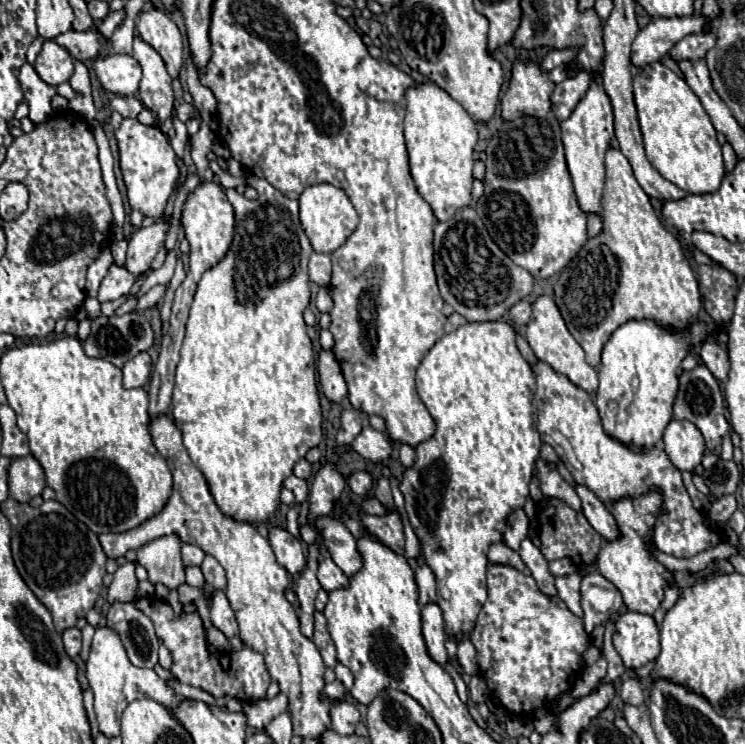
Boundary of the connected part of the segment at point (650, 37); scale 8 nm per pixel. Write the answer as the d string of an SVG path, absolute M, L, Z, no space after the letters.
M687 16L687 18L653 18L633 40L631 64L643 68L651 62L661 60L681 38L687 34L701 32L705 26L703 16Z

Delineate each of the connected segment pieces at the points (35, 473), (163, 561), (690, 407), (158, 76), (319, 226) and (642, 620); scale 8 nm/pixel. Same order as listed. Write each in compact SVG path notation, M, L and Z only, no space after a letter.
M29 454L13 458L9 466L9 496L19 502L29 502L45 488L45 474L41 464Z
M161 536L159 540L151 540L137 548L137 562L149 572L149 580L153 584L161 582L167 588L175 590L185 584L185 566L181 562L181 546L179 536Z
M699 364L693 370L685 370L679 376L679 392L677 392L677 398L673 404L673 418L693 422L701 430L701 434L705 438L705 446L711 452L721 444L723 434L729 430L729 422L725 420L725 404L723 404L719 384L717 384L715 376L703 364Z
M135 36L133 42L133 58L139 62L143 70L143 78L139 82L139 98L153 114L157 114L159 120L167 125L167 133L164 134L173 138L175 129L171 122L171 110L173 110L173 90L171 90L171 76L161 60L161 56L139 36Z
M315 184L303 190L303 194L299 196L299 220L313 250L323 254L331 254L333 250L343 246L359 224L359 216L347 194L331 184Z
M625 612L615 622L613 644L625 664L625 668L633 670L647 662L653 662L659 648L659 628L653 616L639 612Z

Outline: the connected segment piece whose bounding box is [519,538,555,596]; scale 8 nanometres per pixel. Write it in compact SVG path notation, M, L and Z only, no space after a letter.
M529 538L523 540L523 544L519 548L519 556L523 558L525 566L531 570L531 574L533 574L535 582L539 584L539 588L547 596L555 596L555 584L553 584L553 576L549 572L549 562L545 560L541 550Z

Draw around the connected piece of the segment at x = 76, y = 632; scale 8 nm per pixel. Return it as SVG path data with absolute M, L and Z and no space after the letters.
M69 628L63 632L63 644L65 644L65 652L71 660L79 658L81 652L81 630L79 628Z

